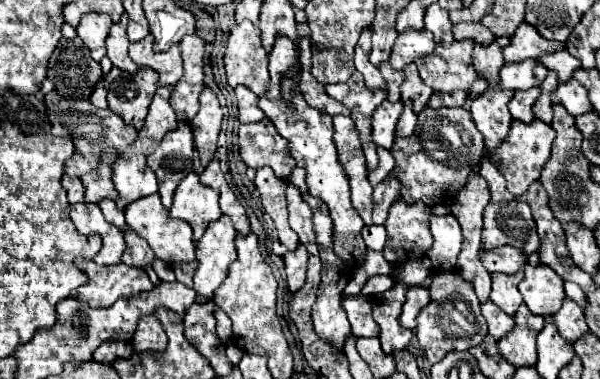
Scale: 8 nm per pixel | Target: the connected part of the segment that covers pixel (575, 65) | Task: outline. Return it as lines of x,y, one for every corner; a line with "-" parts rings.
567,49
563,51
557,51
557,53
551,53
551,55
545,55
539,59
547,69
555,71
557,73
557,79
559,83
563,81
569,81
575,73
575,69
581,69
579,61
575,61
575,57
571,57
571,53
567,53

